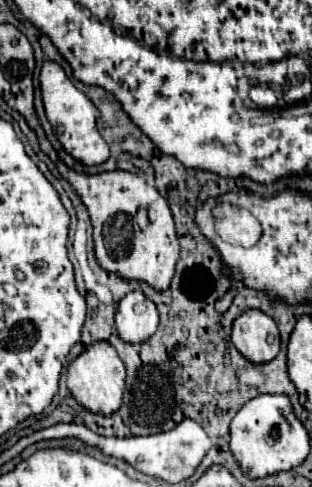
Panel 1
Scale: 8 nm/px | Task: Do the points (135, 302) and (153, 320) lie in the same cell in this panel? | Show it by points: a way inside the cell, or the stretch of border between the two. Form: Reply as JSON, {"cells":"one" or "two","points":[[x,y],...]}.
{"cells":"one","points":[[127,305],[133,318]]}

